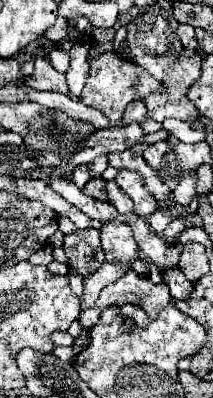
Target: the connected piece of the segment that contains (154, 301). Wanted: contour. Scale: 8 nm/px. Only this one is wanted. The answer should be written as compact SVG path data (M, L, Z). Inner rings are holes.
M128 271L122 279L118 279L116 283L108 285L102 295L98 297L96 305L92 309L84 309L78 317L78 321L82 323L82 327L90 329L98 323L100 313L106 307L116 307L116 305L124 305L124 303L140 303L142 309L146 309L150 319L156 319L158 313L172 301L170 289L166 283L152 283L150 279L140 279L136 273Z

